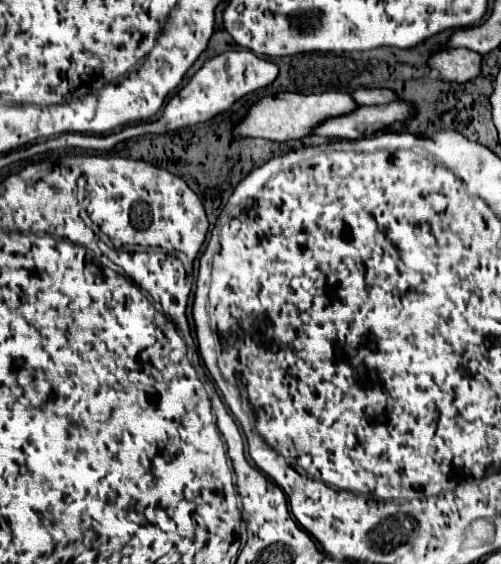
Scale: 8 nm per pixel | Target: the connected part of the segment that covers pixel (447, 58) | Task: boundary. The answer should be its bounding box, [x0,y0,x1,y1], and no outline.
[430,49,482,83]

